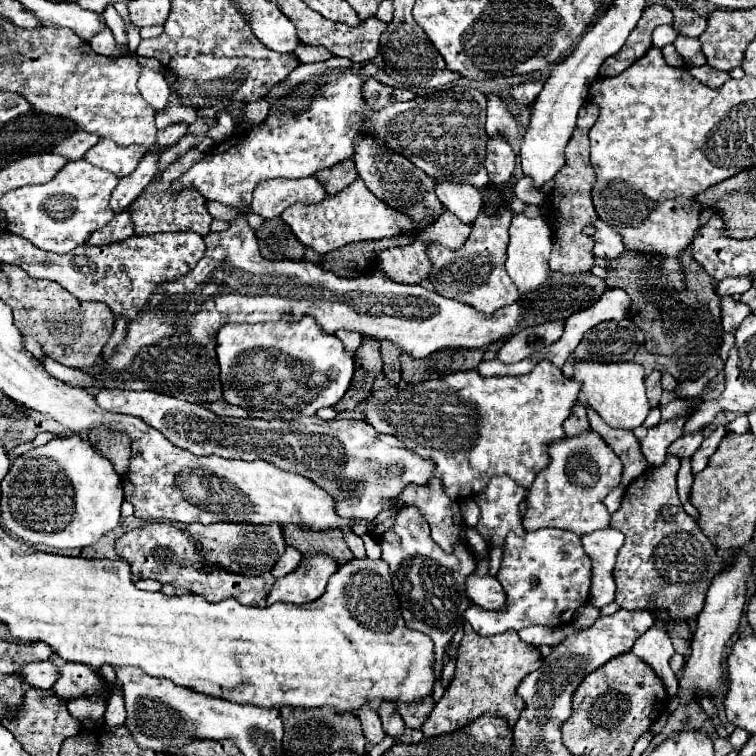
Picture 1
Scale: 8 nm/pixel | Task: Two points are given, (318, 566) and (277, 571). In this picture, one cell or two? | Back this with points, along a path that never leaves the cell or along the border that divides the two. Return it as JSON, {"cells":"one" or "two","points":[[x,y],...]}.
{"cells":"two","points":[[276,578],[283,578],[289,575],[289,573],[294,573],[295,569],[298,569],[299,565],[302,565],[302,560],[304,558]]}

